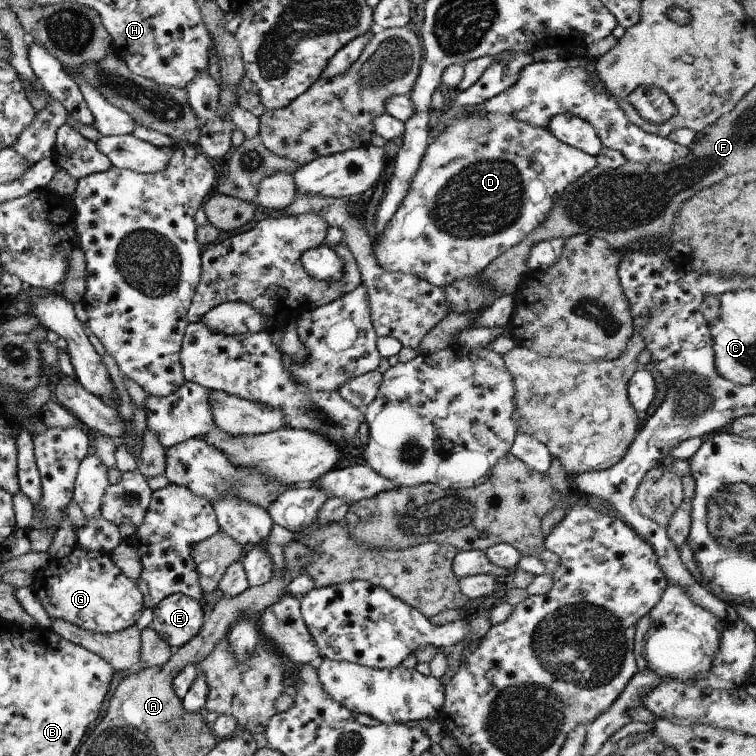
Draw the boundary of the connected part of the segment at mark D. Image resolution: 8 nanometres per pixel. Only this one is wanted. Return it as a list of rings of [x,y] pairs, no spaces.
[[[502,113],[462,115],[428,145],[404,200],[381,237],[373,240],[376,262],[387,273],[408,273],[442,288],[468,275],[480,276],[497,256],[549,217],[555,200],[569,184],[596,166],[595,156],[563,143],[547,128]]]

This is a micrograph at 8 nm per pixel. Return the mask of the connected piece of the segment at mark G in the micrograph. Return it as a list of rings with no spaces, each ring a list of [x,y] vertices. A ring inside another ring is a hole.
[[[75,546],[70,556],[52,558],[46,568],[42,569],[37,584],[33,587],[35,595],[49,617],[63,618],[87,631],[102,628],[104,634],[112,634],[136,624],[144,608],[143,594],[137,583],[130,580],[111,559],[111,555],[91,551]]]

